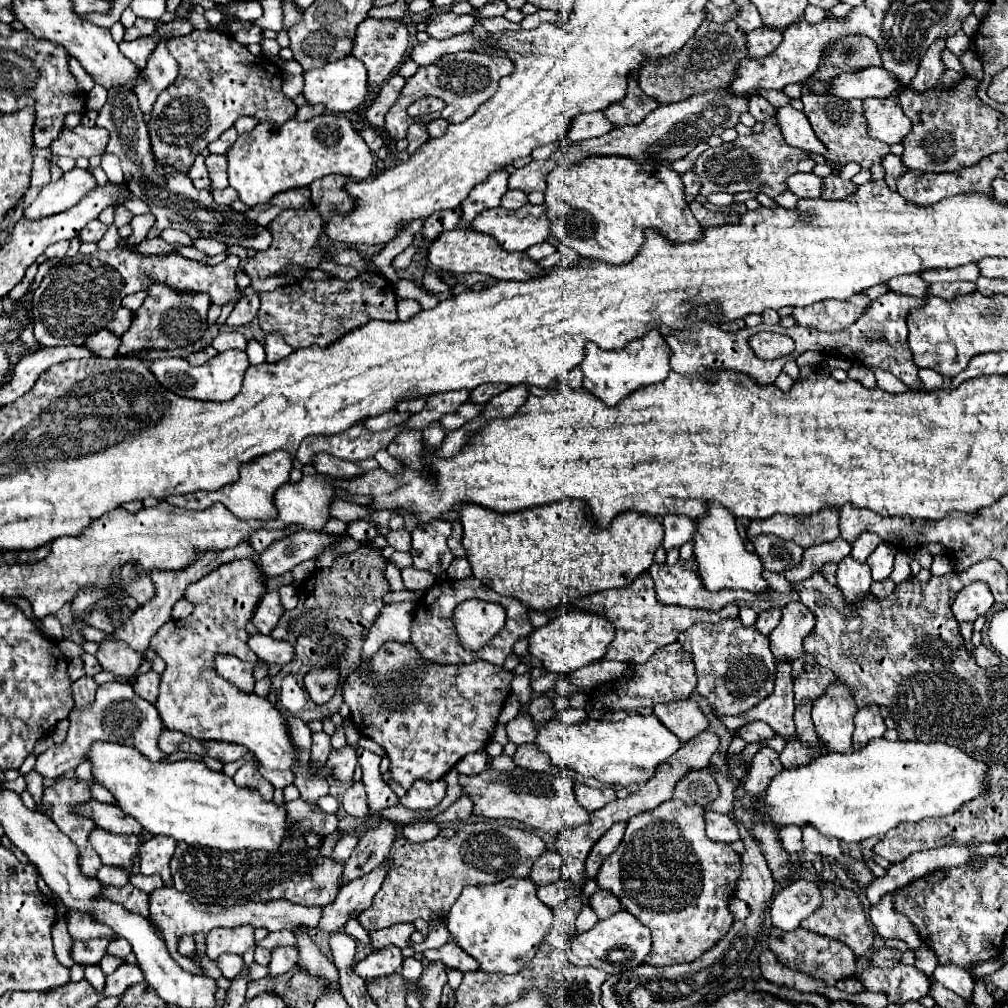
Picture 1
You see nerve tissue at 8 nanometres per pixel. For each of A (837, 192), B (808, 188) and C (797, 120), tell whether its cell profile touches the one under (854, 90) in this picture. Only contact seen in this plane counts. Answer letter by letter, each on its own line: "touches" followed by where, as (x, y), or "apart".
A: apart
B: apart
C: apart

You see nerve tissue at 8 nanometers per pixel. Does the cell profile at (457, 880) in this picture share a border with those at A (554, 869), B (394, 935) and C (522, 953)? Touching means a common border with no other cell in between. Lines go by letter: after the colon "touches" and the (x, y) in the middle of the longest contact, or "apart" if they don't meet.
A: touches (535, 861)
B: touches (392, 925)
C: touches (481, 884)

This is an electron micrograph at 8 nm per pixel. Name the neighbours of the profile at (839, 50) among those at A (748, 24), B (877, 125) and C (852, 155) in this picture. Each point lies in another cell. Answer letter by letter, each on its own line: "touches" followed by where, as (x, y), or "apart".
A: apart
B: apart
C: touches (816, 93)

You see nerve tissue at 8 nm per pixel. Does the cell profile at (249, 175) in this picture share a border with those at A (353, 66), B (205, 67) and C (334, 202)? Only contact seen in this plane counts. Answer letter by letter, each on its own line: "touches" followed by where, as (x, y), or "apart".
A: touches (335, 113)
B: touches (276, 122)
C: touches (331, 174)

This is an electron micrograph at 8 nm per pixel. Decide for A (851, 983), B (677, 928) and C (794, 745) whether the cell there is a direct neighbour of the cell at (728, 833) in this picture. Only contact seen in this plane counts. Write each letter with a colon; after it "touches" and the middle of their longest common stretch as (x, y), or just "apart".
A: apart
B: touches (707, 834)
C: apart

